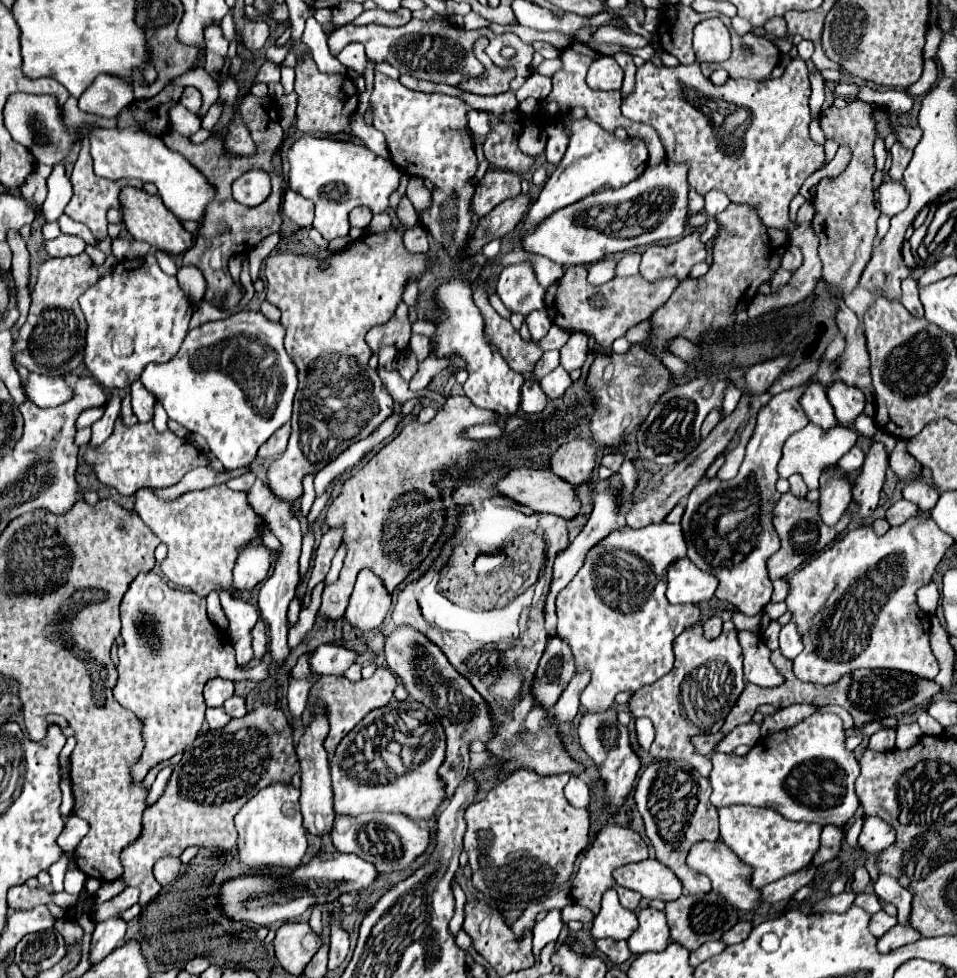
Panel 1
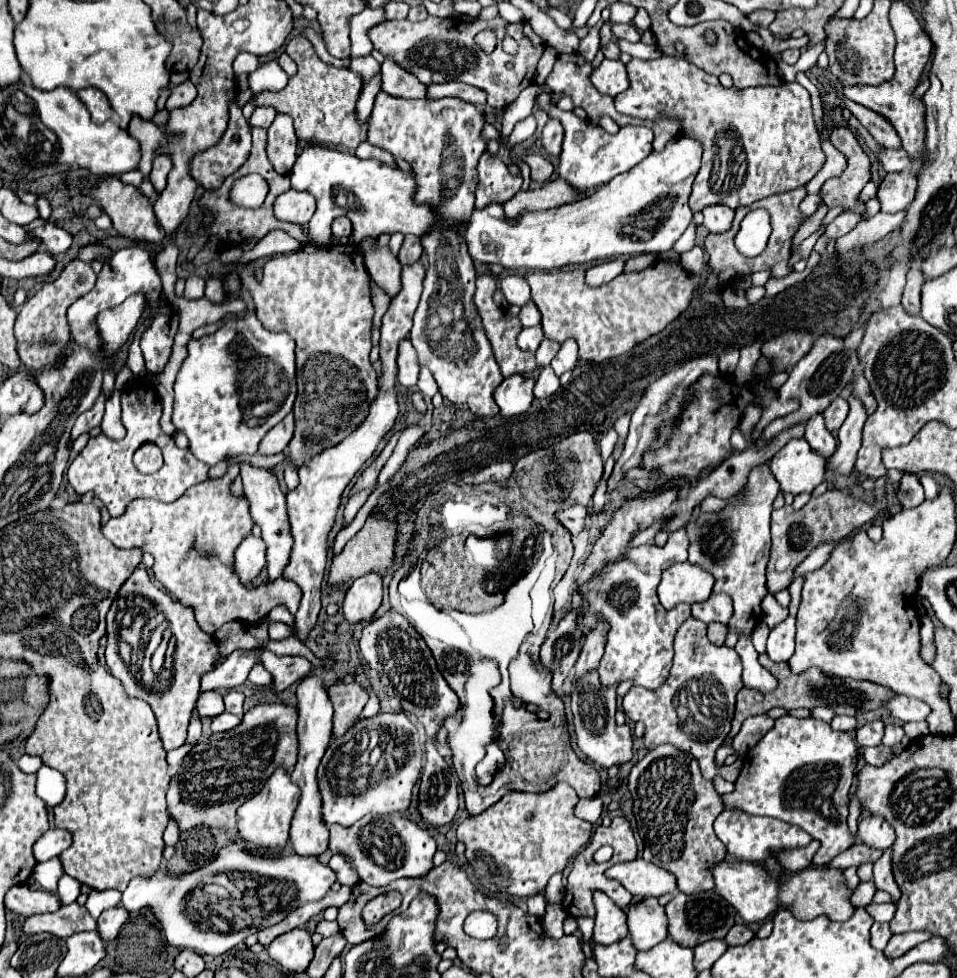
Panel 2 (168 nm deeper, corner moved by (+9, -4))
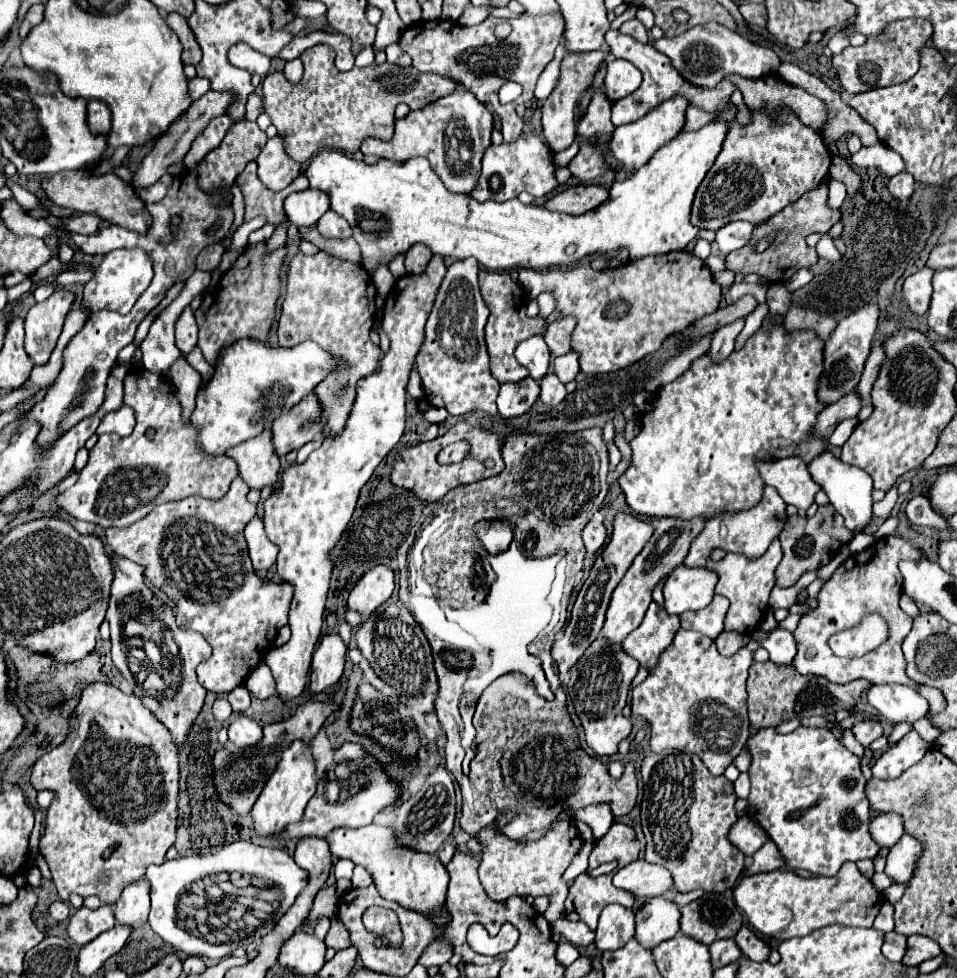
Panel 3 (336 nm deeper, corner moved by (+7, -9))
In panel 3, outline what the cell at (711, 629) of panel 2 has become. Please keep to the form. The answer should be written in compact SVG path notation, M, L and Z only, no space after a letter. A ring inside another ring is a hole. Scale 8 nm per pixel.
M723 631L719 637L717 637L717 649L721 655L725 657L731 657L735 655L741 647L745 647L749 643L749 635L741 635L741 633L731 633L731 631Z

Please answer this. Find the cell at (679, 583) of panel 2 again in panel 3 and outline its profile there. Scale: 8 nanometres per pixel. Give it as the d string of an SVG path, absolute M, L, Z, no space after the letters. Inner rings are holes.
M677 567L673 575L663 583L665 611L669 615L681 615L685 611L697 611L709 605L713 589L717 585L717 571Z

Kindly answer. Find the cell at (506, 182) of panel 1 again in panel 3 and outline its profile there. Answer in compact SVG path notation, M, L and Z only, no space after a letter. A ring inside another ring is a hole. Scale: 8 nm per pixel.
M529 131L523 133L517 141L513 143L501 143L501 145L491 145L485 155L483 155L483 167L481 167L481 175L479 181L475 185L475 189L471 191L471 197L477 201L509 201L515 199L519 193L527 191L533 197L543 197L547 193L551 193L559 183L555 179L555 171L553 171L553 151L545 145L543 137ZM491 175L499 175L503 179L503 185L499 191L493 191L489 187L489 179Z

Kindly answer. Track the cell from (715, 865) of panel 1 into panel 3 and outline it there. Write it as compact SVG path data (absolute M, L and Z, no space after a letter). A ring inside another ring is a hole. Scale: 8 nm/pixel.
M845 863L845 867L833 877L799 877L789 869L757 873L743 877L733 889L733 897L755 931L779 941L803 937L833 923L871 927L885 903L883 893L871 883L871 879L861 875L855 863Z

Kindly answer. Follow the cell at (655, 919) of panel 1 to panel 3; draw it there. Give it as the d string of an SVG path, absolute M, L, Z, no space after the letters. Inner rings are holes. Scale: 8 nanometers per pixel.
M649 897L637 911L635 939L653 949L657 943L667 941L679 933L679 907L667 897Z

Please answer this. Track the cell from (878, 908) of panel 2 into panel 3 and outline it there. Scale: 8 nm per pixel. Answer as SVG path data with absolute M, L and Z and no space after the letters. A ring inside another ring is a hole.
M885 903L873 923L875 929L881 929L881 931L893 931L893 905L891 903Z

